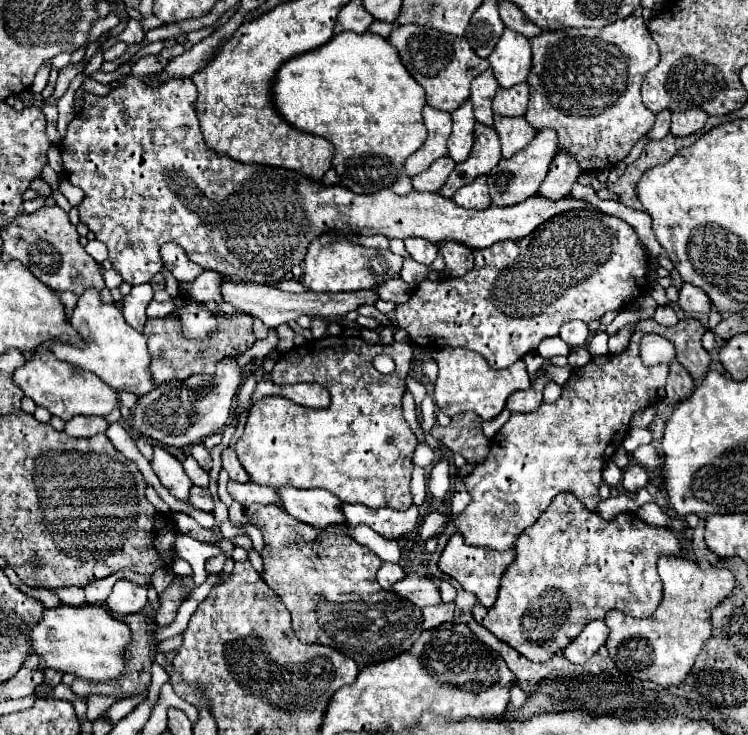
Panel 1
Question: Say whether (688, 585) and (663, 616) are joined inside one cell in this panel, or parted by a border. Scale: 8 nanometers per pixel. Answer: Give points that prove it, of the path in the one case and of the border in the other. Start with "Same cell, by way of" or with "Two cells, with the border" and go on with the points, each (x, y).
Same cell, by way of (677, 600)

